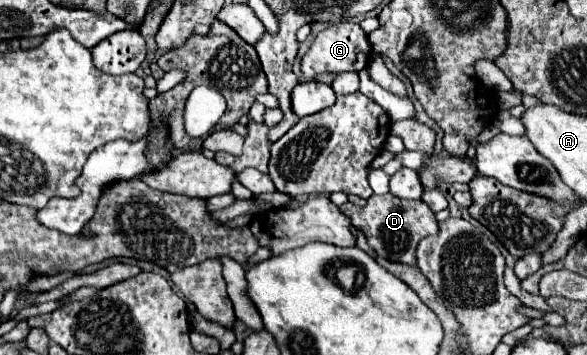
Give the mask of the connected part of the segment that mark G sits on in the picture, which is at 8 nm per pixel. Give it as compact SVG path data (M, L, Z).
M340 22L336 26L328 26L326 30L322 30L316 40L312 42L310 50L304 54L302 58L302 76L304 78L312 78L320 72L360 72L362 68L368 66L370 62L370 42L364 34L364 30L360 28L360 24L356 22Z

